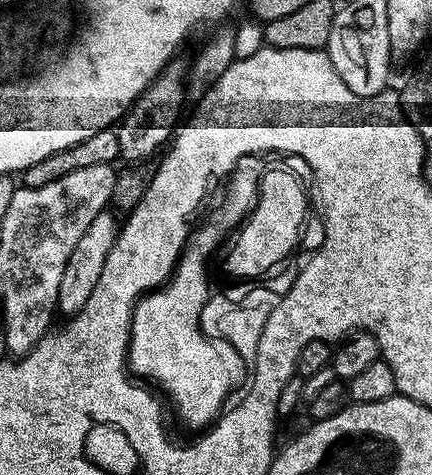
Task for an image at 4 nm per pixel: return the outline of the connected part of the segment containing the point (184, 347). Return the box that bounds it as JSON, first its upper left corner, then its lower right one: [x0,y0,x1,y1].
[129,235,247,430]

